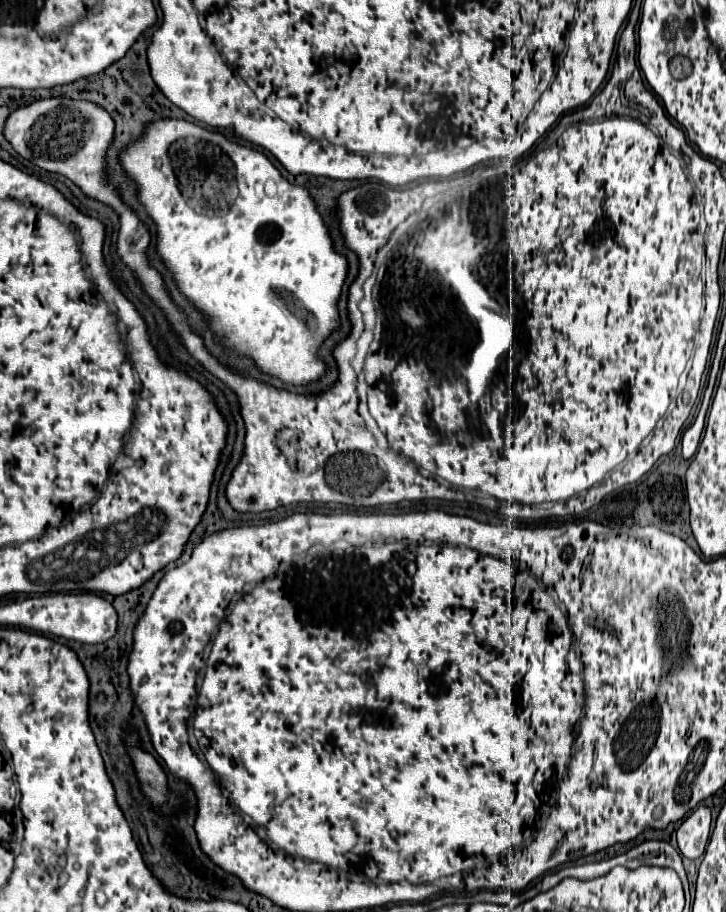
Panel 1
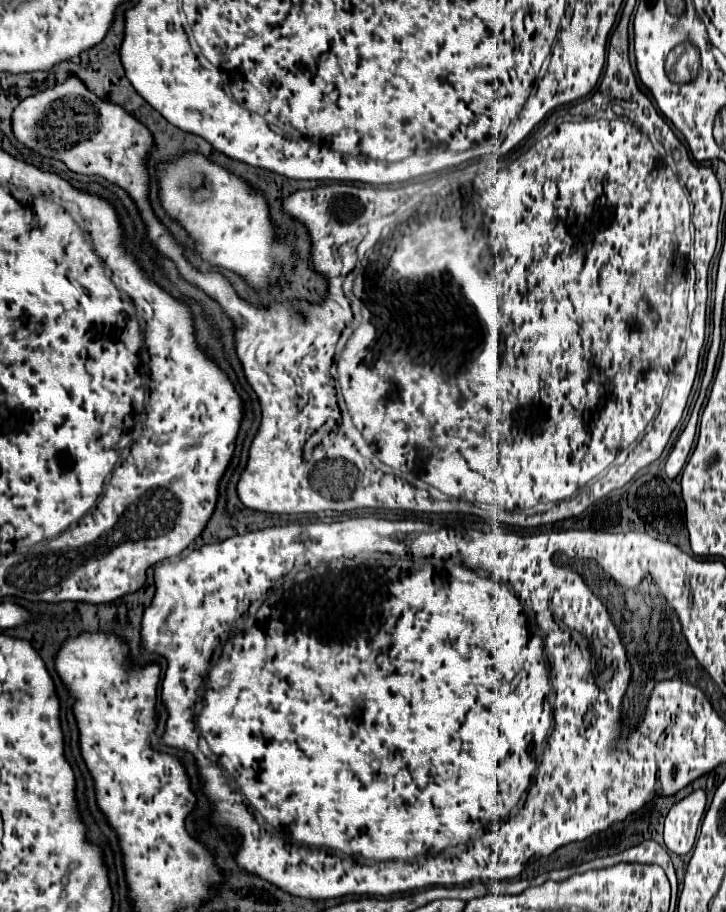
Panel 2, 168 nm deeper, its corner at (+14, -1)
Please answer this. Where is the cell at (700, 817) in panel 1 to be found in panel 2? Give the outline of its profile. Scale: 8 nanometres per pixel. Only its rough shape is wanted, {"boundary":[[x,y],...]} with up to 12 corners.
{"boundary":[[690,793],[670,809],[664,843],[672,853],[692,849],[706,793]]}

